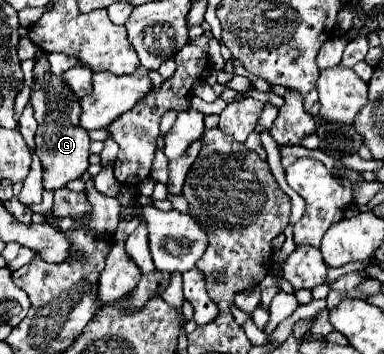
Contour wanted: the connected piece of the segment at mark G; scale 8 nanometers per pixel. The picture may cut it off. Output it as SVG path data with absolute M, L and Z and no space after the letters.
M46 57L36 59L34 67L34 89L30 95L30 103L34 109L34 119L38 121L36 131L36 155L44 167L44 189L56 191L62 189L68 181L80 179L80 175L88 169L88 147L90 137L84 127L80 127L80 99L74 95L70 87L66 87L64 79L50 71L50 63Z

